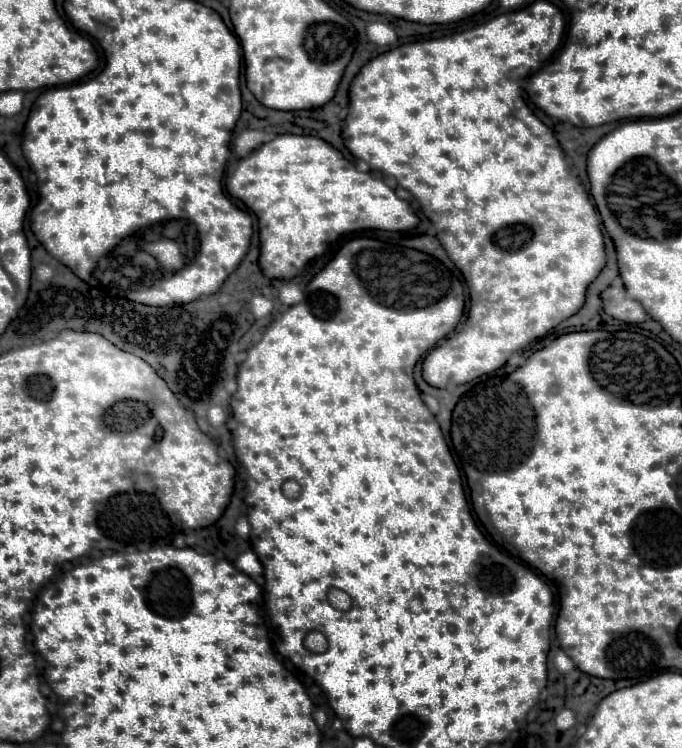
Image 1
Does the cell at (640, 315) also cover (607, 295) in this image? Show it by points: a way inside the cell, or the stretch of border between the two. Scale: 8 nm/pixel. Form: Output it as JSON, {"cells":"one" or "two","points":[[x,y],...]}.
{"cells":"one","points":[[626,304]]}

